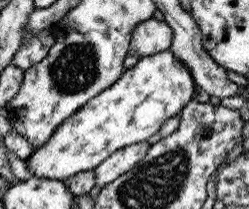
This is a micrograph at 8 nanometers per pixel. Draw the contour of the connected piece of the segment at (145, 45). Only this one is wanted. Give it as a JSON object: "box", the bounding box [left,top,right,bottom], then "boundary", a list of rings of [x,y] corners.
{"box":[131,19,173,57],"boundary":[[[146,19],[134,27],[131,42],[138,56],[145,57],[168,50],[172,37],[173,33],[165,22]]]}

